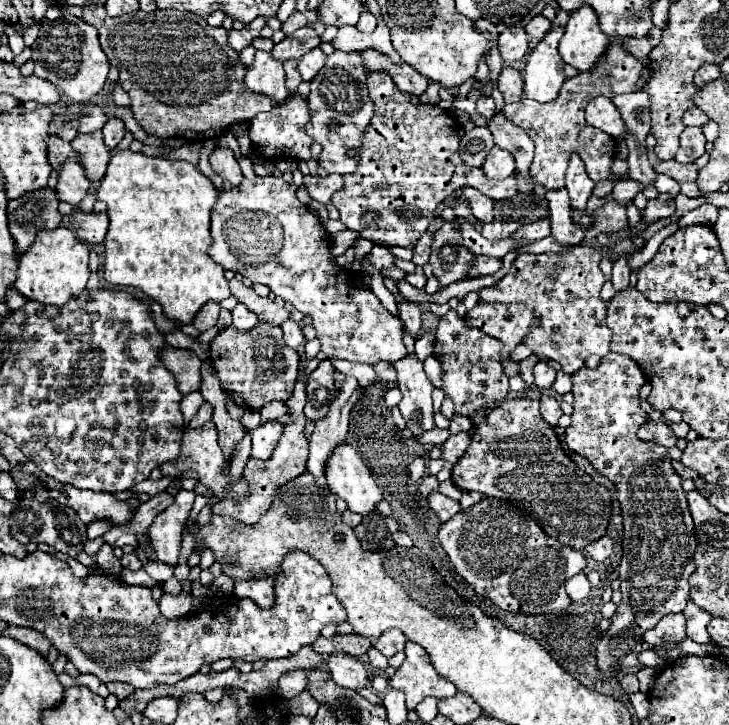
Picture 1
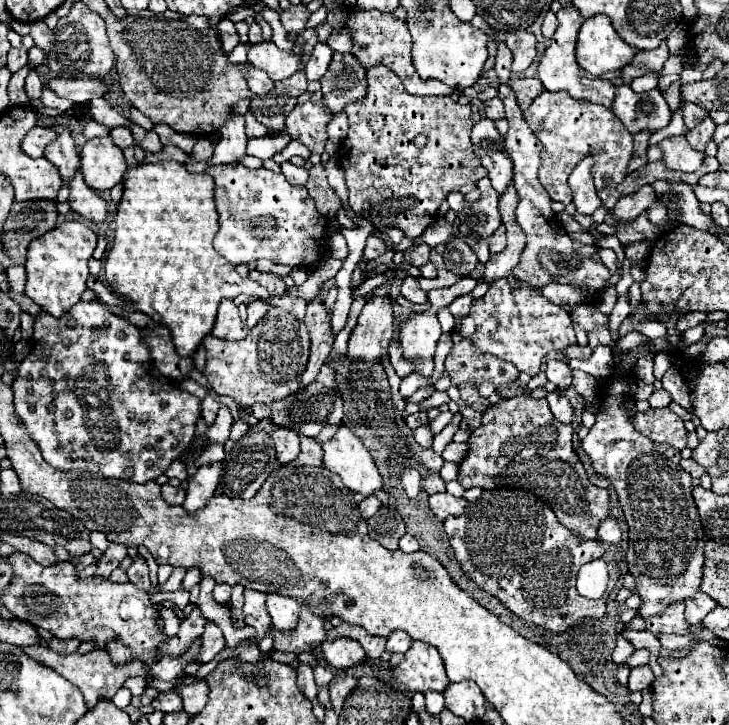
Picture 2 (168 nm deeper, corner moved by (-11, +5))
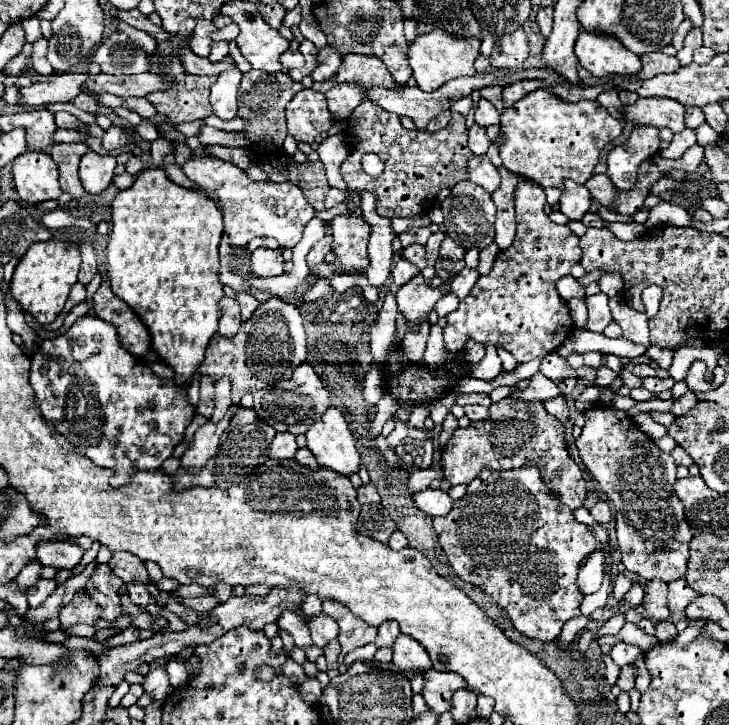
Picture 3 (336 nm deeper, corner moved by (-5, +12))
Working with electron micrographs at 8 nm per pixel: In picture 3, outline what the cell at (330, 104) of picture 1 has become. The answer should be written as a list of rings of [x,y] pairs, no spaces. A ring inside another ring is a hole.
[[[329,46],[321,48],[317,54],[317,68],[311,74],[313,80],[323,82],[323,80],[333,78],[341,68],[341,60],[343,60],[343,56],[339,52],[335,52],[333,48],[329,48]]]

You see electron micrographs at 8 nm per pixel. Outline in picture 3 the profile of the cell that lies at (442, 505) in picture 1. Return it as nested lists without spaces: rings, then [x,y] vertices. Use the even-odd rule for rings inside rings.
[[[427,488],[427,490],[417,492],[417,494],[415,494],[415,504],[417,504],[417,508],[421,508],[427,516],[445,516],[445,514],[449,514],[451,508],[453,508],[451,496],[449,496],[445,490],[441,490],[441,488],[437,488],[437,490]]]

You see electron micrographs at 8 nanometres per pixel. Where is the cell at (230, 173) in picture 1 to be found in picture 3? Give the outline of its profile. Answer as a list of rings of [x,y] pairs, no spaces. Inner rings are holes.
[[[227,70],[221,72],[217,82],[211,86],[211,106],[213,114],[219,116],[223,122],[229,122],[237,116],[237,90],[241,84],[241,72]]]

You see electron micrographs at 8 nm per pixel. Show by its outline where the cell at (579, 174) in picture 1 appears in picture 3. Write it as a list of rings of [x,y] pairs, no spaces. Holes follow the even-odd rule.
[[[565,180],[565,188],[559,200],[559,210],[569,218],[569,220],[581,220],[583,214],[591,206],[591,196],[589,190],[583,184],[577,184],[573,180]]]

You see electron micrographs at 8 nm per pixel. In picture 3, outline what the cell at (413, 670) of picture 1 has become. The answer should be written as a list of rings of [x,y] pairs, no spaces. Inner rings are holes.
[[[399,634],[397,642],[393,644],[393,664],[403,672],[427,672],[431,668],[429,654],[425,648],[413,640],[411,636]]]

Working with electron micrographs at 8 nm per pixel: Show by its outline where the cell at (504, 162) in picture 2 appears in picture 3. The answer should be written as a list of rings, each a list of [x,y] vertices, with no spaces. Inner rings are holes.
[[[473,156],[469,160],[469,180],[483,186],[487,192],[493,192],[499,186],[497,168],[489,162],[487,156]]]

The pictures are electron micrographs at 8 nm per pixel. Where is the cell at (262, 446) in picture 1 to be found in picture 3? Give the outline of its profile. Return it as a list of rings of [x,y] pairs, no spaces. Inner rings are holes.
[[[277,432],[273,442],[271,442],[271,450],[269,456],[271,458],[293,458],[297,452],[297,444],[295,444],[295,436],[291,432]]]

